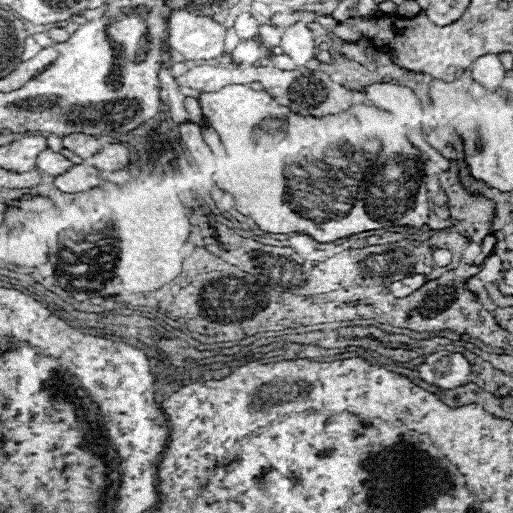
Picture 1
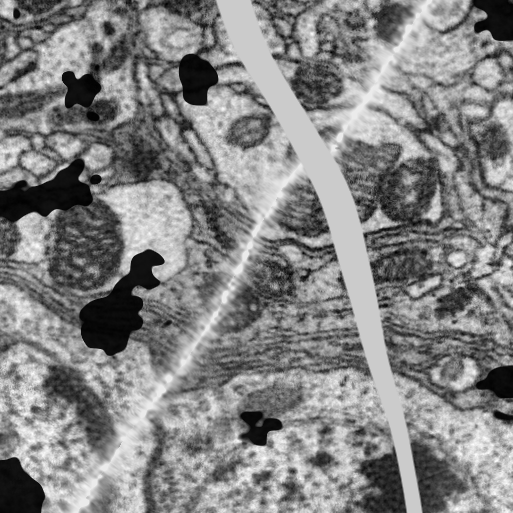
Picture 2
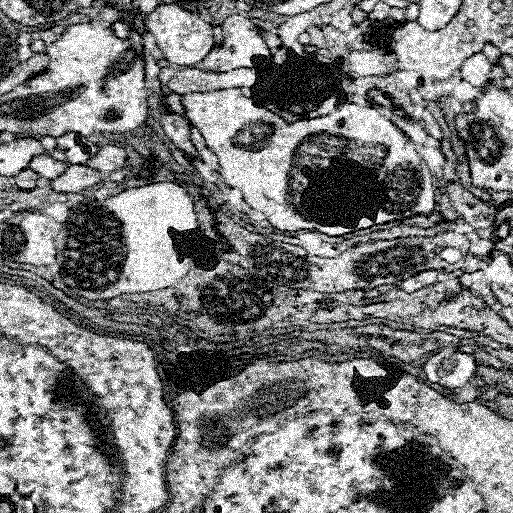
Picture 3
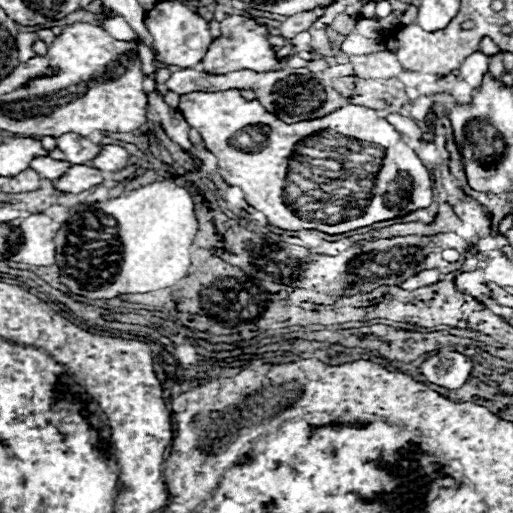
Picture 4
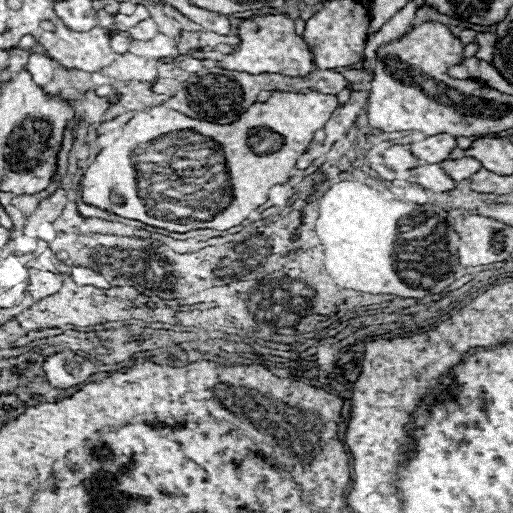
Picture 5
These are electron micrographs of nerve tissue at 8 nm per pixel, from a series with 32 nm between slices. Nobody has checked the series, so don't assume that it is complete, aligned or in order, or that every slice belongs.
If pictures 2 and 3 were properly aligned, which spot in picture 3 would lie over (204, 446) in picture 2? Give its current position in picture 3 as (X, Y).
(221, 435)

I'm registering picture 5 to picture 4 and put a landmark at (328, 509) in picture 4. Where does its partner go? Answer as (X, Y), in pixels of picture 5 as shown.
(184, 509)

